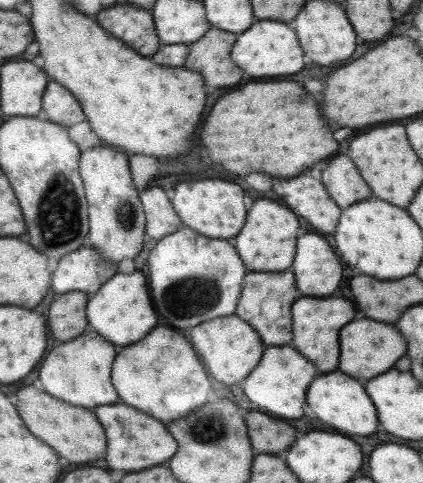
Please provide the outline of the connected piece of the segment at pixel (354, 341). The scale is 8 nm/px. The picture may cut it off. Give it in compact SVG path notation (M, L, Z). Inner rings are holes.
M369 318L353 320L339 330L339 370L343 374L353 376L355 380L369 380L389 368L393 368L395 360L405 354L405 340L399 332L389 326Z

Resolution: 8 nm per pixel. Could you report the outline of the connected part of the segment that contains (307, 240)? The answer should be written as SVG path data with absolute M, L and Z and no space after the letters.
M317 234L297 238L297 250L291 264L297 290L303 296L329 296L341 282L341 262L333 248Z

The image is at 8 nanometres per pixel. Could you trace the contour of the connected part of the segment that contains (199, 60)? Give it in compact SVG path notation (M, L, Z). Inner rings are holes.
M210 27L199 40L188 45L185 68L193 70L193 72L199 72L205 78L205 84L209 84L209 86L233 86L233 84L237 84L241 80L243 72L229 60L229 50L235 42L235 36L237 34L219 32L219 29Z

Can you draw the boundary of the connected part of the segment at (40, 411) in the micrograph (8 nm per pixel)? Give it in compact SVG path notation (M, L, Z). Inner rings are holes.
M25 386L17 392L15 408L29 432L49 444L61 458L67 458L69 462L91 462L105 458L105 434L93 412L63 404L61 400L55 400L53 396L47 396L33 386Z

